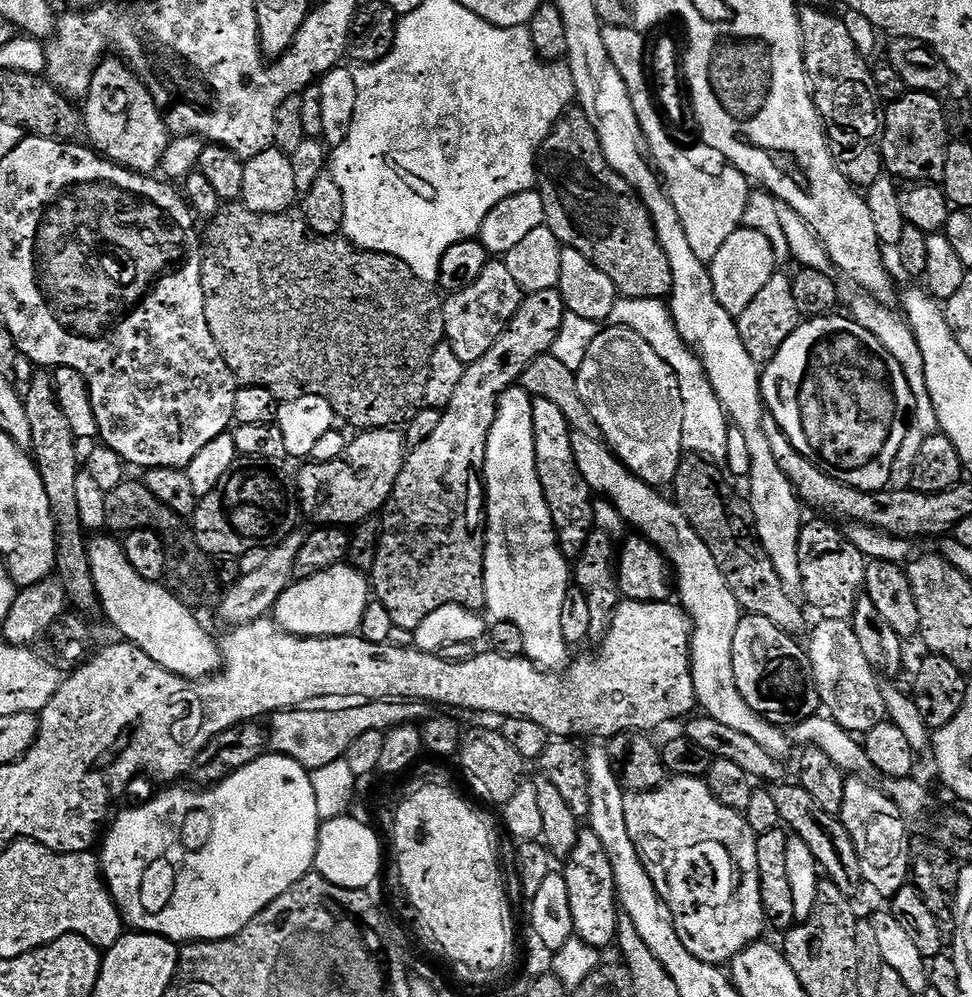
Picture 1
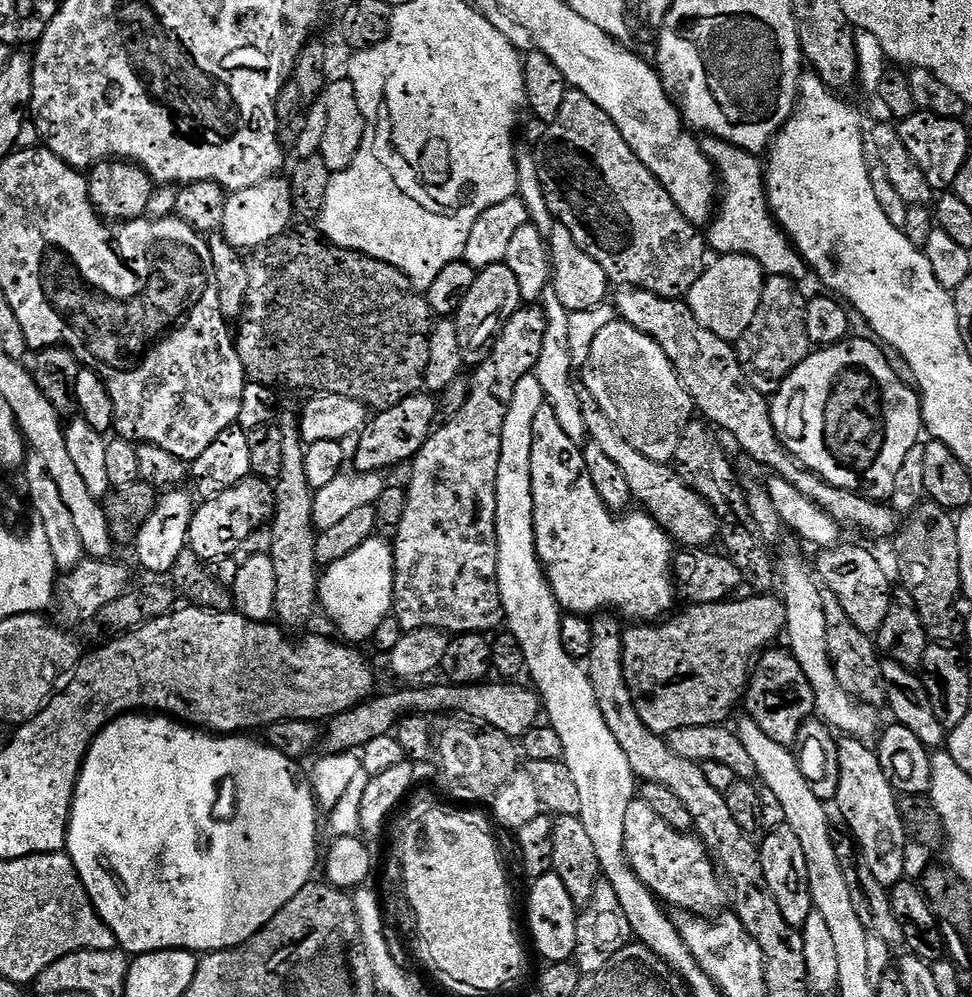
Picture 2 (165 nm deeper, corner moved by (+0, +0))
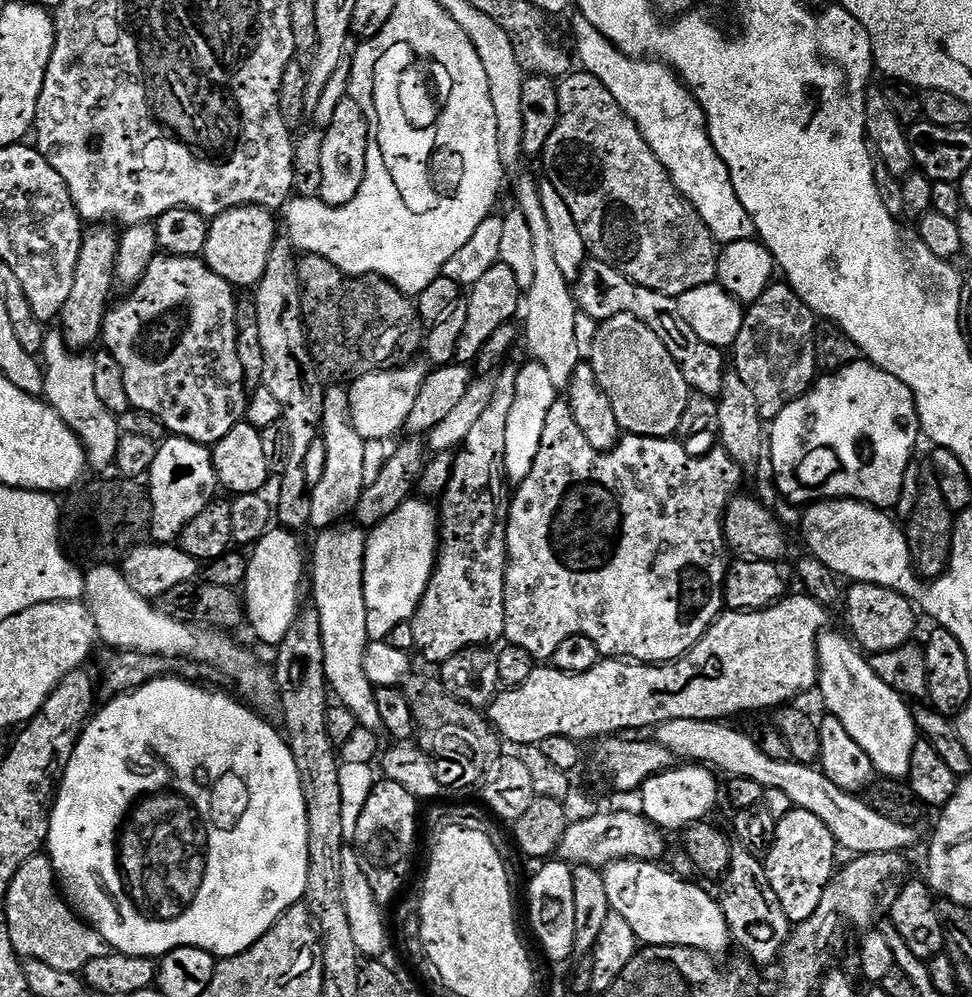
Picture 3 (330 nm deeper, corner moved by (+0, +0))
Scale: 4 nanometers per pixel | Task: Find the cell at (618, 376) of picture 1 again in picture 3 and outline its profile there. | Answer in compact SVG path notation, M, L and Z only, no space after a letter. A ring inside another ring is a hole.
M625 312L603 321L597 328L600 329L597 330L596 337L592 340L590 363L596 375L596 383L609 398L621 429L634 436L675 437L680 430L682 410L686 410L690 389L682 370L678 370L666 346L662 346L662 338L658 338L658 334L654 334L654 330L646 326L646 322Z

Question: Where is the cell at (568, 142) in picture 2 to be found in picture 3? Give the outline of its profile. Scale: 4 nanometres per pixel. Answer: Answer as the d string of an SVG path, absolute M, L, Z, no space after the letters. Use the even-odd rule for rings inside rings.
M576 70L559 81L558 110L560 117L554 134L550 134L550 142L546 142L542 153L543 175L562 194L562 202L566 202L570 214L574 214L587 255L618 269L636 284L673 298L686 294L686 290L713 283L718 241L694 206L680 195L638 126L614 102L614 94L589 72Z

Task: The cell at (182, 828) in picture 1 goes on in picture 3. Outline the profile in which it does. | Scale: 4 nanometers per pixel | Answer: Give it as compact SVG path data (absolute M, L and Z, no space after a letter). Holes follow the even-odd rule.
M165 674L159 680L112 698L84 726L50 808L46 855L52 862L63 895L68 898L76 892L76 864L100 867L97 872L81 878L80 901L74 908L95 927L113 953L162 958L176 948L201 948L217 958L237 956L265 936L287 908L304 900L308 881L308 811L298 766L287 739L279 731L276 733L263 715L257 714L247 703L236 700L231 700L224 692L211 692L188 680L175 680L171 674Z

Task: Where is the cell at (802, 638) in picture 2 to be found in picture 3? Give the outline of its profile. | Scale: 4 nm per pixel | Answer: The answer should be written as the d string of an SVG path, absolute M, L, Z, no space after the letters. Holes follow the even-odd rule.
M828 628L821 631L816 640L816 649L819 656L819 672L817 677L818 692L821 692L825 711L842 722L850 733L850 738L870 755L872 765L879 775L887 779L905 779L910 768L910 758L913 757L913 748L918 739L918 729L915 724L913 711L904 702L905 697L896 692L881 678L871 666L871 661L853 644L853 641L845 634L834 632Z

